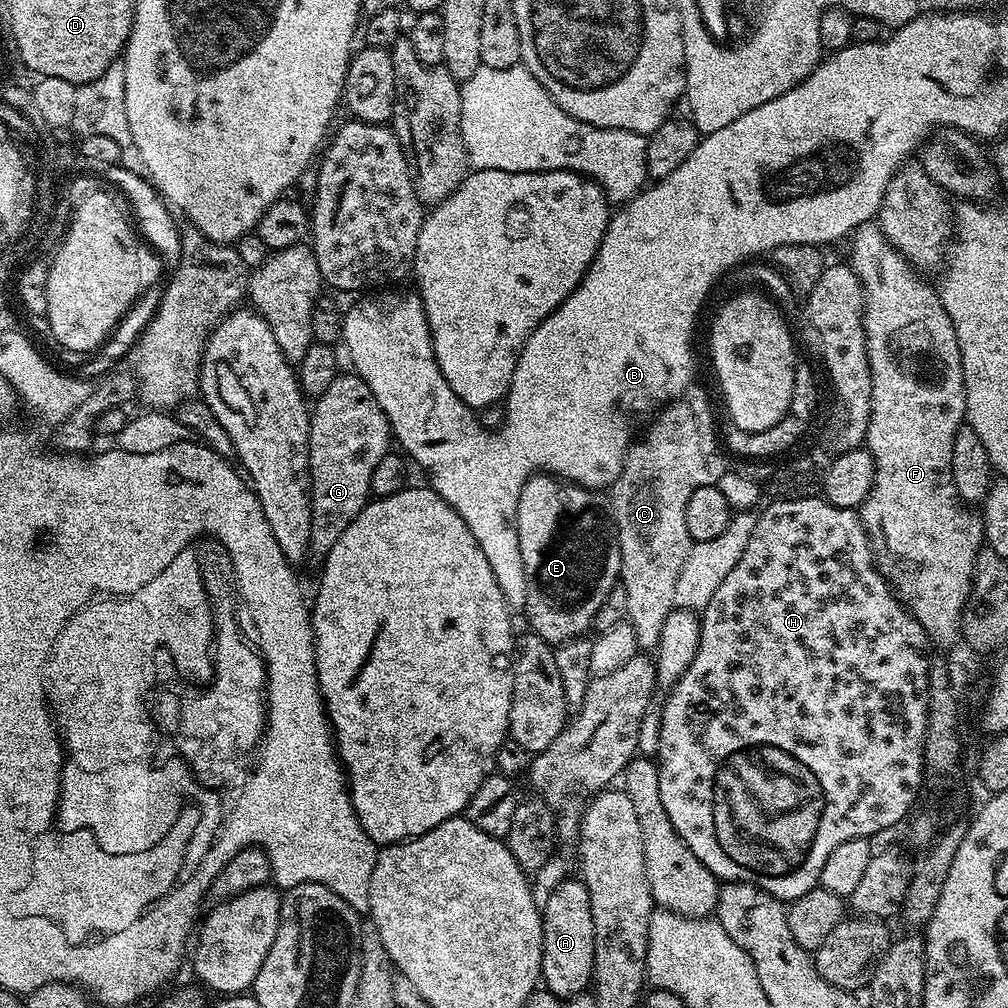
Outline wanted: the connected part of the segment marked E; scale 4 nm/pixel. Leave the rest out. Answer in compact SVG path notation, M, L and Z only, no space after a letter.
M534 474L522 486L522 494L518 498L518 510L516 511L516 533L518 534L518 546L522 550L522 566L528 579L526 586L526 606L523 611L528 615L527 627L537 636L544 639L547 644L553 646L562 644L566 640L574 640L585 635L594 622L594 614L598 614L598 606L606 602L610 590L617 587L620 578L620 547L616 537L616 524L612 521L610 500L603 491L591 488L582 488L579 484L569 484L551 474Z

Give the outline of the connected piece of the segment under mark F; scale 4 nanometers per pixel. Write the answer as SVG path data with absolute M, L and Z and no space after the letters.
M869 222L860 225L851 233L852 260L850 267L858 274L864 287L864 337L866 338L868 365L870 366L870 422L864 435L864 444L868 453L874 458L874 486L859 509L860 521L868 532L868 541L872 547L872 556L876 559L876 566L884 576L884 581L892 587L900 603L907 608L908 613L922 626L929 641L936 644L952 644L960 636L960 619L964 613L964 606L972 589L972 574L974 562L980 549L985 547L984 522L979 511L961 500L958 490L952 484L949 473L952 470L952 455L954 454L954 434L958 434L960 425L965 423L966 398L964 397L964 379L962 378L962 354L958 346L958 338L954 334L954 322L950 322L950 314L946 314L946 306L942 306L940 293L932 288L906 260L895 247L884 237L879 223Z

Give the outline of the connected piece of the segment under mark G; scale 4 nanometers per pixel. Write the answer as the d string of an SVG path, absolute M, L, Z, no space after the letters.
M348 370L345 376L344 373L336 375L326 394L315 397L308 418L308 449L312 475L312 517L308 551L313 557L316 555L316 558L322 558L330 554L330 546L334 546L338 538L342 538L342 530L346 530L346 526L350 526L350 522L358 518L370 499L370 477L374 474L374 466L378 466L379 460L388 453L393 440L382 406L378 406L374 394L370 394L370 386L366 386L366 382L362 382L355 371Z

